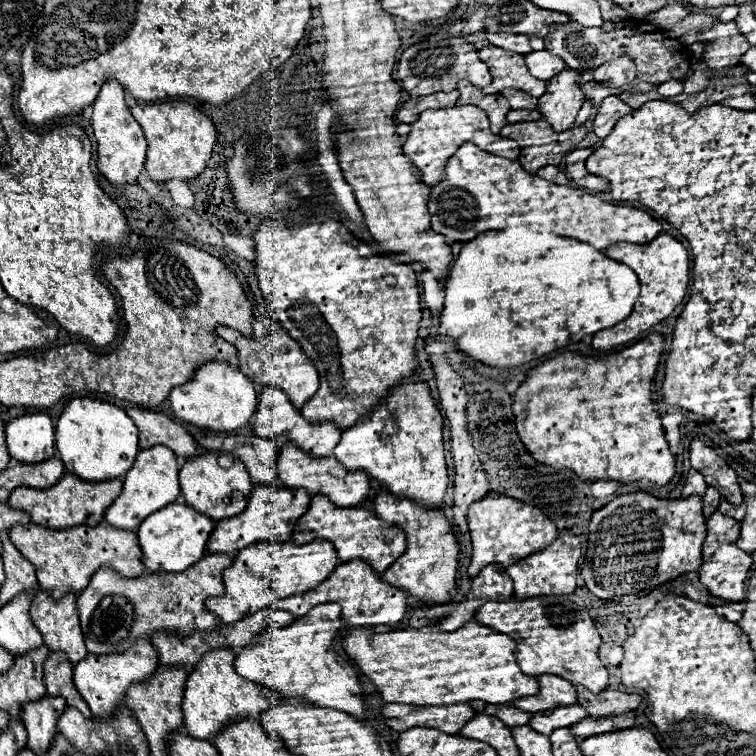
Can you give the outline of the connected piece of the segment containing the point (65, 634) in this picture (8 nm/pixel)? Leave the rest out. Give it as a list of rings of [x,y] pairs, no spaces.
[[[38,591],[30,605],[30,617],[50,651],[64,651],[72,665],[88,655],[78,621],[76,595],[54,601],[46,591]]]

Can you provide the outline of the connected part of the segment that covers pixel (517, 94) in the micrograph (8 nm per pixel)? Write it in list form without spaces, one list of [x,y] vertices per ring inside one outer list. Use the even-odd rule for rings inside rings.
[[[504,89],[502,95],[508,99],[508,103],[510,103],[512,109],[528,109],[528,111],[532,111],[538,105],[536,97],[528,95],[524,91],[518,91],[518,89]]]

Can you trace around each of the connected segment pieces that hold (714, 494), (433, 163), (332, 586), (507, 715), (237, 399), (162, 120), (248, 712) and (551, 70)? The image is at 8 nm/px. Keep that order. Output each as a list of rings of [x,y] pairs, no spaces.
[[[708,487],[706,493],[704,493],[704,497],[702,497],[702,501],[704,501],[704,515],[706,515],[706,517],[712,515],[712,513],[718,509],[718,503],[720,503],[720,493],[718,493],[718,489],[716,489],[716,487]]]
[[[454,105],[448,109],[428,109],[428,111],[420,113],[418,121],[414,121],[410,127],[412,129],[408,133],[408,139],[402,147],[402,151],[418,167],[418,171],[422,173],[422,181],[426,185],[436,185],[444,177],[444,165],[446,165],[448,157],[452,157],[456,153],[456,149],[466,141],[472,141],[480,149],[494,153],[498,157],[518,159],[518,155],[520,155],[518,143],[512,139],[504,139],[502,135],[494,135],[490,131],[486,113],[472,105],[464,105],[464,107]]]
[[[354,559],[348,563],[340,563],[330,577],[320,583],[320,587],[314,587],[312,591],[304,591],[304,593],[296,593],[288,599],[282,599],[280,603],[276,603],[278,609],[288,611],[296,617],[304,617],[312,607],[324,603],[324,601],[336,601],[342,607],[342,619],[348,625],[366,625],[368,627],[376,627],[376,625],[386,625],[386,627],[394,627],[402,621],[404,613],[406,613],[406,597],[404,591],[400,591],[398,587],[392,587],[388,583],[384,583],[380,579],[380,575],[372,573],[372,569],[368,567],[368,563]]]
[[[472,701],[470,703],[474,707],[476,713],[486,713],[486,715],[492,715],[492,717],[498,717],[500,721],[504,721],[510,729],[514,727],[522,727],[522,725],[528,725],[532,715],[526,713],[526,711],[520,711],[512,705],[486,705],[482,701]]]
[[[212,361],[198,367],[192,381],[172,389],[170,405],[174,417],[184,423],[216,433],[234,433],[236,429],[244,427],[256,411],[256,391],[252,381],[242,375],[240,369],[234,369],[228,363]]]
[[[164,101],[150,105],[136,105],[130,109],[140,123],[146,141],[146,173],[156,183],[166,183],[170,179],[192,181],[196,179],[210,159],[212,147],[216,143],[216,129],[212,121],[188,101]]]
[[[216,649],[196,665],[186,681],[184,691],[184,729],[190,737],[200,741],[214,741],[214,737],[228,725],[240,719],[260,719],[264,711],[268,711],[274,703],[282,701],[278,691],[268,687],[260,687],[252,681],[246,681],[234,671],[234,657],[232,649]]]
[[[546,49],[544,51],[532,51],[526,55],[526,65],[530,69],[530,73],[536,77],[536,79],[542,79],[542,81],[548,81],[552,79],[556,73],[560,73],[566,63],[556,57],[556,55],[550,55]]]

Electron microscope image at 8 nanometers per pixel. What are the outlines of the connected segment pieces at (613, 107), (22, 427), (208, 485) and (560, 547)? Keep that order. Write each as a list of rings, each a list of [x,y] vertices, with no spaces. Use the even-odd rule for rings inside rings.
[[[614,95],[606,97],[606,99],[602,101],[602,105],[598,107],[598,113],[596,113],[594,123],[592,123],[592,129],[594,129],[596,137],[598,137],[598,139],[604,139],[604,137],[612,131],[612,127],[616,125],[616,121],[618,121],[620,117],[628,115],[630,111],[632,111],[632,109],[630,109],[628,105],[624,105],[622,99],[618,99],[618,97],[614,97]]]
[[[46,413],[24,415],[6,425],[6,445],[18,463],[42,463],[54,457],[54,423]]]
[[[204,453],[200,457],[192,457],[184,463],[184,467],[180,471],[180,489],[182,489],[186,505],[200,511],[202,515],[208,515],[214,521],[222,521],[226,517],[234,517],[234,515],[242,513],[246,509],[248,497],[252,493],[252,481],[250,481],[244,465],[238,459],[234,459],[234,465],[224,469],[218,465],[218,455],[220,453]],[[234,491],[242,493],[240,501],[232,499]]]
[[[560,533],[552,545],[536,551],[518,563],[512,563],[506,573],[514,581],[514,597],[528,599],[538,595],[568,595],[576,589],[578,581],[578,561],[582,557],[581,543],[574,533]]]

